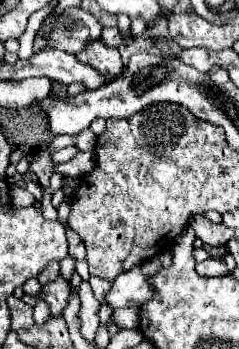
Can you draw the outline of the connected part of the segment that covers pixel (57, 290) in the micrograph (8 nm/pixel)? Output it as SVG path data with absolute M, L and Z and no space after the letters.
M61 276L55 282L45 284L43 298L47 298L47 302L51 302L51 314L55 318L63 316L63 310L69 304L69 296L71 296L71 288L69 288L69 284Z

